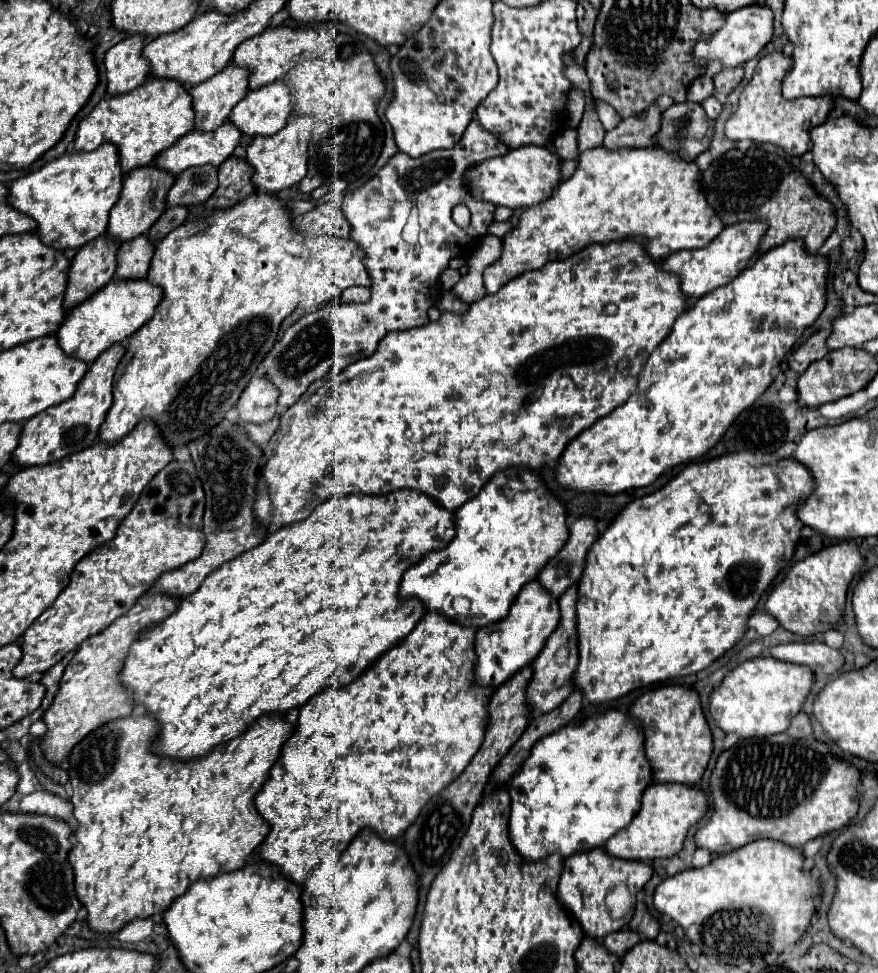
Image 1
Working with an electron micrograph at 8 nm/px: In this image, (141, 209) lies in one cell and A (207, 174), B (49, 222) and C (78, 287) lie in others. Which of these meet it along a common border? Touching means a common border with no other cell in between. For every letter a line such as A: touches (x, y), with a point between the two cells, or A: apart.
A: touches (168, 192)
B: touches (114, 204)
C: touches (111, 239)

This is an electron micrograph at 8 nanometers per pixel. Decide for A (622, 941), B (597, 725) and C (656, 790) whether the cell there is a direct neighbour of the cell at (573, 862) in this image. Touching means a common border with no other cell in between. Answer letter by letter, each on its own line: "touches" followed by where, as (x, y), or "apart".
A: touches (612, 932)
B: touches (583, 851)
C: touches (622, 858)

